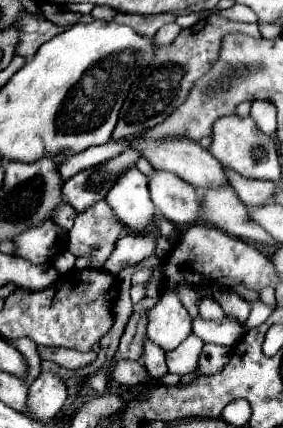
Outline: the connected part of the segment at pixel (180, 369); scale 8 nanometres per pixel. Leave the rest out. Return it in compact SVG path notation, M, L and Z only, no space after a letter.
M189 335L177 349L167 351L169 373L179 373L179 375L193 373L197 369L197 361L199 361L203 345L205 343L199 337Z

